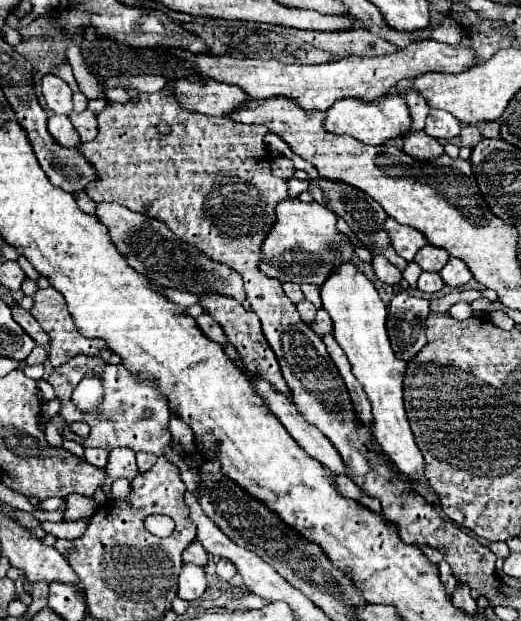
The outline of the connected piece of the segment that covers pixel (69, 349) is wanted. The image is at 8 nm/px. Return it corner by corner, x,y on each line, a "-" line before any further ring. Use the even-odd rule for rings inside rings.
52,286
46,290
38,290
34,296
34,306
30,310
30,314
38,320
38,324
44,328
44,332
50,336
50,348
48,348
48,358
52,362
52,366
62,366
64,362
68,362
70,358
74,358
76,354
86,354
86,356
98,356
100,348
106,348
106,344
102,340
96,338
84,338
78,328
74,326
74,320
66,308
66,302
62,298
62,294
58,290
54,290

